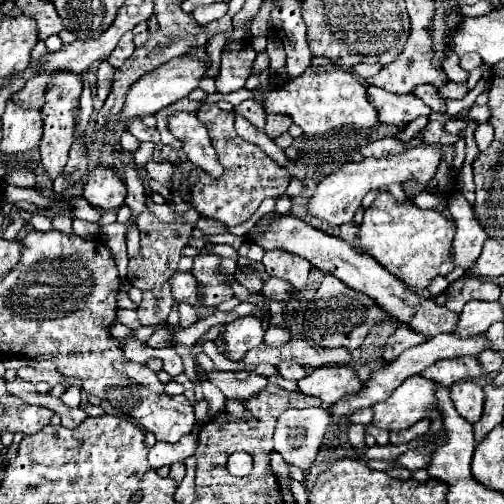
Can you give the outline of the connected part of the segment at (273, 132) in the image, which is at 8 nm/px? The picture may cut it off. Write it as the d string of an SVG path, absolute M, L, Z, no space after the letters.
M268 114L268 122L266 122L266 136L270 140L276 140L278 136L282 136L288 128L292 126L292 120L288 116L282 114Z

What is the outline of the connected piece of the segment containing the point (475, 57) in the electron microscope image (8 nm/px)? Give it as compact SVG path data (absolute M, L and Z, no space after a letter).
M468 52L468 54L464 54L462 58L460 58L460 68L464 68L466 72L472 72L476 66L480 66L482 64L482 58L480 58L480 54L476 54L476 52Z

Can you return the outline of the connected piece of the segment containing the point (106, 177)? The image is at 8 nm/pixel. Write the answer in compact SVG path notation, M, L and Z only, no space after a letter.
M98 166L90 172L82 196L96 208L118 210L126 198L126 184L106 166Z

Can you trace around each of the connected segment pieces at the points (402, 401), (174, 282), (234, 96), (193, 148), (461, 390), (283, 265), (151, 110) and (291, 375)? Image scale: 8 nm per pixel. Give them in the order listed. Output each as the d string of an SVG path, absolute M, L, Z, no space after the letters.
M422 376L406 378L394 394L378 402L374 408L374 426L386 430L404 430L412 424L430 418L436 410L436 382Z
M174 272L170 276L170 288L172 288L172 296L178 302L188 302L190 306L198 306L198 286L196 286L196 278L190 272Z
M246 88L236 90L236 92L232 92L232 94L226 94L226 96L224 96L224 100L226 100L226 102L232 102L234 106L242 104L242 102L244 102L244 100L248 100L248 98L254 98L254 94L252 94L250 90L246 90Z
M174 112L168 116L168 130L174 134L176 140L182 142L182 150L186 158L210 174L212 178L222 176L222 164L218 162L218 156L210 144L206 126L196 118L196 114L190 112Z
M462 382L454 384L450 388L450 398L456 408L456 412L468 420L468 422L478 422L482 416L482 406L484 406L484 390L476 382Z
M272 250L264 254L262 260L266 272L270 276L278 276L284 280L290 280L298 290L302 290L306 286L308 280L308 272L312 268L312 264L296 254L286 254L284 250Z
M178 56L172 58L168 62L164 62L160 68L144 74L144 78L140 82L136 82L128 96L126 96L126 104L122 108L122 118L124 118L124 126L130 124L132 118L136 116L146 116L146 114L156 114L158 110L186 98L194 88L198 88L200 80L204 78L206 72L206 62L200 58L192 58L192 56Z
M280 362L276 368L278 368L278 372L280 372L284 378L288 378L288 380L300 380L300 378L304 378L304 374L306 374L304 366L300 366L298 362Z

